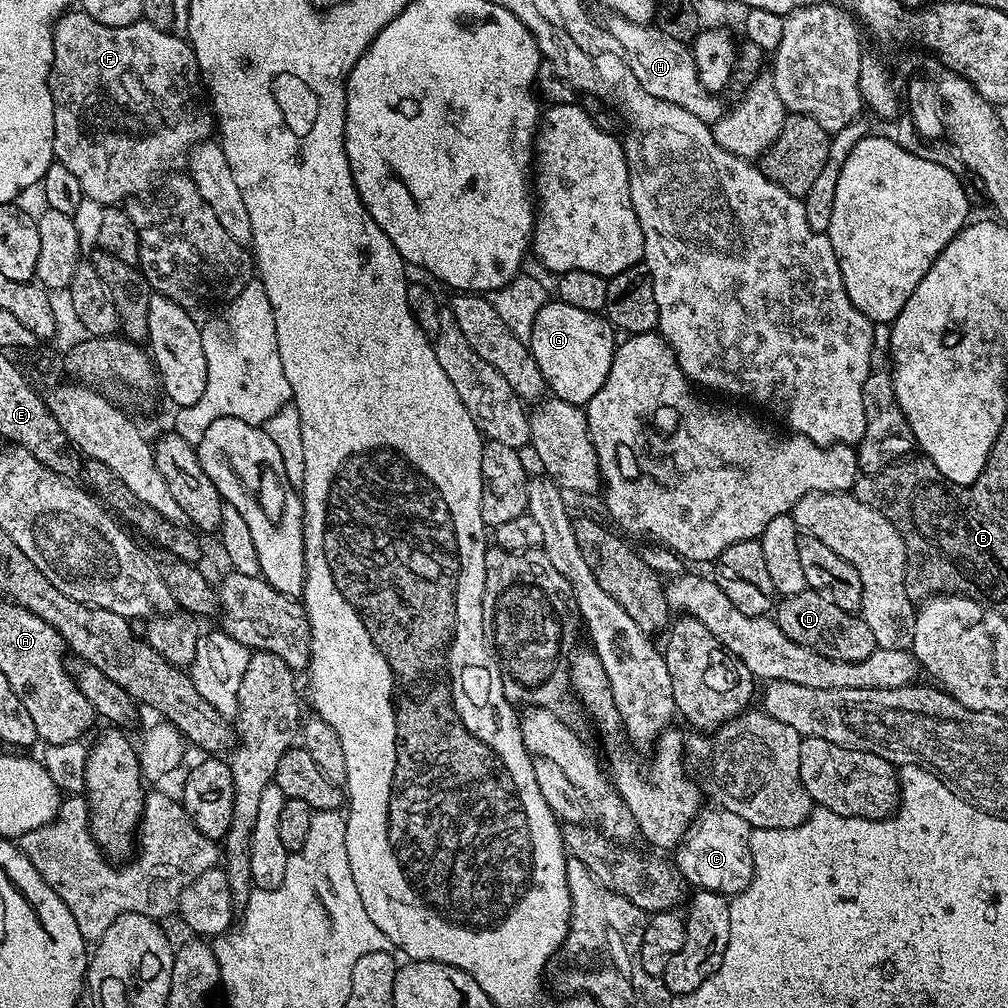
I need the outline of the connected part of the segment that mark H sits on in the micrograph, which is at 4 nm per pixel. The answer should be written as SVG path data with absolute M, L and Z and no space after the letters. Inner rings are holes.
M609 13L603 21L604 28L613 34L622 46L627 65L638 78L642 90L654 98L662 98L662 102L670 102L674 106L682 106L682 110L690 110L694 118L698 118L709 126L717 124L724 117L726 104L715 92L702 86L702 78L698 78L698 66L692 57L691 47L678 38L670 38L655 23L638 24L622 18L616 13ZM607 18L607 19L606 19Z

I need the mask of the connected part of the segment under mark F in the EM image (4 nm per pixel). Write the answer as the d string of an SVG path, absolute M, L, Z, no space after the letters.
M83 10L65 12L63 16L58 17L55 26L52 27L54 54L52 55L52 72L48 76L48 89L52 91L54 101L54 150L52 154L59 164L66 166L66 170L74 174L74 178L78 178L78 186L82 186L85 197L89 201L93 200L94 203L100 204L99 206L120 206L147 193L161 177L179 169L176 167L179 164L181 167L185 163L194 145L207 141L211 137L208 136L211 132L213 135L214 117L209 101L206 99L206 89L200 79L200 67L196 64L192 45L183 35L171 36L172 34L171 31L163 28L150 26L143 18L134 21L130 26L117 28L102 26L102 22L90 18L90 14L86 14Z

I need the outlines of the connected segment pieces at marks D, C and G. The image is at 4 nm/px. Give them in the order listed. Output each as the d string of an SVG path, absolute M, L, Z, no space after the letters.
M809 590L783 597L775 605L774 619L786 638L805 644L807 648L814 648L835 660L858 662L862 658L870 658L876 649L874 634L870 631L870 626L866 626L863 616L834 606L834 602L830 602L830 598L820 592Z
M703 809L689 825L682 843L675 849L674 863L693 889L723 892L731 898L746 890L752 881L754 866L749 840L753 827L737 812L713 809Z
M552 298L538 310L538 318L534 318L530 347L547 391L562 402L587 406L590 398L602 390L606 374L610 374L617 343L617 333L603 315L578 310L578 306Z

